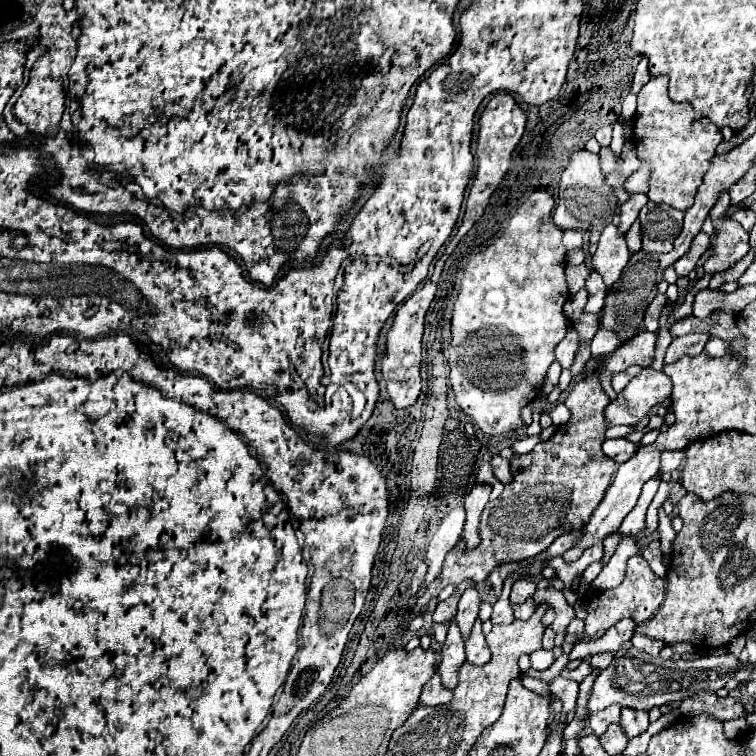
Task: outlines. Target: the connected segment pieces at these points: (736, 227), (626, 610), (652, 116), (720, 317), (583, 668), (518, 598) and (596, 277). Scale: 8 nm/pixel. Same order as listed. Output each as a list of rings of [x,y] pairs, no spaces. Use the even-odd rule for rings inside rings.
[[[727,193],[719,197],[719,201],[709,213],[717,231],[717,245],[713,257],[705,263],[707,273],[727,271],[737,261],[741,261],[749,251],[749,233],[739,223],[727,219],[725,213],[727,213]]]
[[[635,555],[629,559],[627,575],[619,587],[597,593],[593,599],[587,601],[589,615],[585,619],[585,633],[589,637],[593,637],[599,629],[609,629],[611,625],[615,625],[617,621],[621,621],[625,617],[633,617],[637,623],[645,623],[647,619],[651,619],[655,615],[655,611],[659,609],[663,599],[665,599],[665,581],[651,571],[649,563],[641,555]]]
[[[653,77],[637,95],[635,135],[637,157],[653,165],[649,181],[649,199],[687,211],[695,199],[697,187],[707,173],[715,147],[723,141],[719,127],[699,115],[687,103],[673,103],[667,95],[667,77]]]
[[[715,311],[707,319],[687,317],[679,323],[675,323],[671,327],[671,333],[673,333],[673,337],[685,335],[685,333],[711,333],[713,337],[719,337],[723,341],[731,341],[731,339],[735,339],[735,335],[739,335],[739,331],[735,327],[735,319],[723,311]]]
[[[589,655],[586,658],[584,658],[583,663],[581,663],[581,665],[577,667],[577,669],[573,669],[573,671],[565,667],[565,669],[561,671],[561,677],[565,677],[565,679],[573,679],[573,681],[577,681],[577,683],[581,683],[581,681],[583,681],[583,679],[585,679],[587,675],[590,675],[591,671],[593,671],[588,661],[590,657],[591,656]]]
[[[519,579],[513,583],[511,587],[511,607],[525,603],[529,597],[533,597],[535,593],[535,583],[527,581],[527,579]]]
[[[593,271],[585,283],[587,291],[589,291],[589,301],[585,305],[585,313],[597,313],[603,309],[603,303],[605,303],[605,295],[607,295],[607,287],[601,279],[601,275],[597,271]]]

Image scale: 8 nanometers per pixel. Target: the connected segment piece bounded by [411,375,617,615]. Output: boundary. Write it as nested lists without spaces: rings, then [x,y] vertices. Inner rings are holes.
[[[589,375],[571,387],[571,393],[565,399],[565,405],[571,409],[569,423],[557,427],[555,435],[541,441],[531,453],[519,455],[511,461],[513,481],[505,485],[501,497],[487,503],[483,511],[483,519],[479,523],[481,545],[467,555],[461,555],[462,550],[456,546],[454,555],[445,558],[442,571],[417,599],[415,607],[411,607],[411,613],[421,615],[431,599],[435,599],[447,585],[459,585],[465,579],[483,583],[497,565],[529,561],[545,551],[559,535],[575,531],[589,521],[617,469],[617,463],[601,451],[605,441],[605,417],[597,413],[603,411],[610,401],[597,375]]]

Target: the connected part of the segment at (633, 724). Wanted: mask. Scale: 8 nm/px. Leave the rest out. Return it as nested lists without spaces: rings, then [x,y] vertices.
[[[623,709],[623,713],[621,713],[621,727],[623,727],[627,739],[633,739],[633,737],[645,733],[647,727],[649,727],[647,711],[631,711],[631,709]]]

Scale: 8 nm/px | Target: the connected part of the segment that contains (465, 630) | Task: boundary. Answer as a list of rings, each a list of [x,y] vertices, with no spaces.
[[[469,587],[463,595],[461,595],[461,601],[459,601],[459,609],[457,609],[457,615],[455,615],[455,621],[461,629],[461,637],[463,641],[467,641],[469,633],[471,633],[471,627],[477,619],[477,613],[479,613],[479,595],[477,595],[477,589],[475,587]]]

